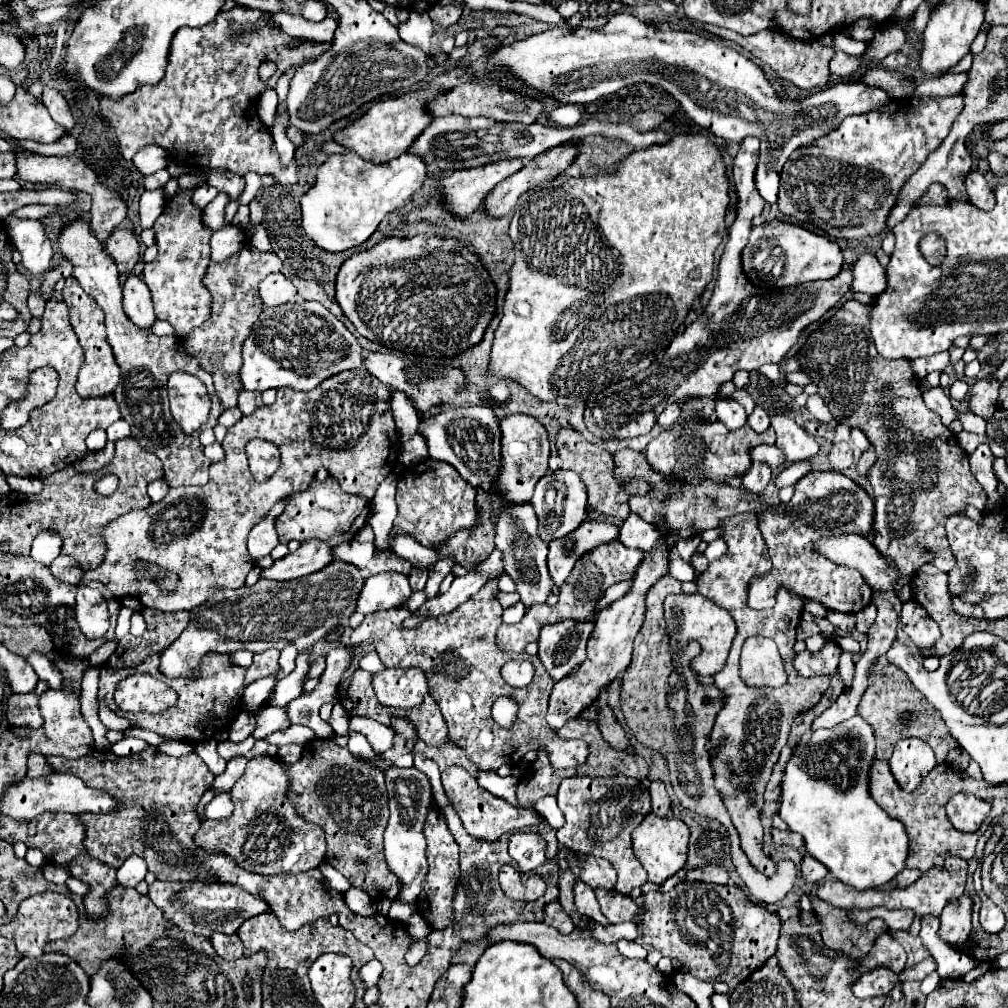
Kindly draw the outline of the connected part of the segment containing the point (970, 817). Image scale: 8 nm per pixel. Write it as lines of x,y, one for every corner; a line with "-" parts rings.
958,793
948,801
946,813
948,813
948,819
952,821
954,829
976,831
976,829
980,829
982,821
988,817
990,803
976,799
970,793

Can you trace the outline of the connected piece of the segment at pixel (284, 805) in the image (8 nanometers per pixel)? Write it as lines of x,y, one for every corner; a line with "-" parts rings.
254,757
248,761
244,775
232,787
234,813
220,821
202,821
194,843
208,853
224,853
236,861
238,867
260,873
304,873
320,867
326,855
326,841
322,827
300,819
292,803
286,801
288,777
278,759

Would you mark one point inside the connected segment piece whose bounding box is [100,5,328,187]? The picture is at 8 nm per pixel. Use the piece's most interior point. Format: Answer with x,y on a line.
203,112

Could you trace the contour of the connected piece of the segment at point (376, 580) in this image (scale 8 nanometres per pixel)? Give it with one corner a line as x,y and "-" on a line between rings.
378,573
370,575
358,595
358,613
376,613
380,609
402,607
412,593
406,575
400,573

